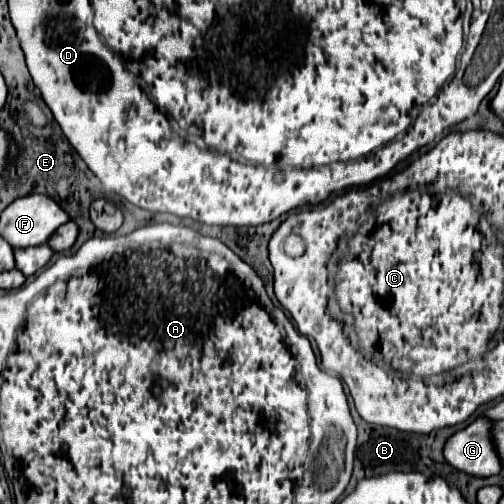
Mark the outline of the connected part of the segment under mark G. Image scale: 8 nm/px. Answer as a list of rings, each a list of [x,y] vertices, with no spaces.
[[[479,417],[465,429],[451,435],[445,445],[445,459],[455,469],[469,475],[497,475],[503,467],[493,443],[493,421]]]

